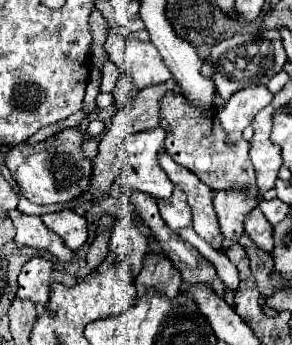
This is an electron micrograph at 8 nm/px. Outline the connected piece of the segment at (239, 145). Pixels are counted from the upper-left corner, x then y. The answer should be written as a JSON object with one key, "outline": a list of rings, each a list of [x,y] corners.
{"outline":[[[168,94],[162,100],[160,126],[166,130],[166,152],[172,156],[172,160],[184,168],[190,168],[190,172],[194,172],[208,188],[218,192],[238,182],[248,184],[254,194],[258,194],[254,168],[248,158],[248,142],[244,138],[238,142],[226,142],[226,132],[218,122],[216,108],[206,110],[206,114],[198,114],[198,110],[190,110],[190,106],[186,106],[186,98]]]}

